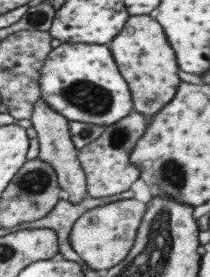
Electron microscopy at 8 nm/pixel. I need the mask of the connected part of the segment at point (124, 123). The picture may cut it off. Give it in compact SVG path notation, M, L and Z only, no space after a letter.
M134 111L114 125L105 126L102 135L79 149L79 160L86 174L87 195L90 197L106 197L128 191L132 183L140 177L139 167L131 163L131 153L136 142L144 135L148 121L144 115Z

